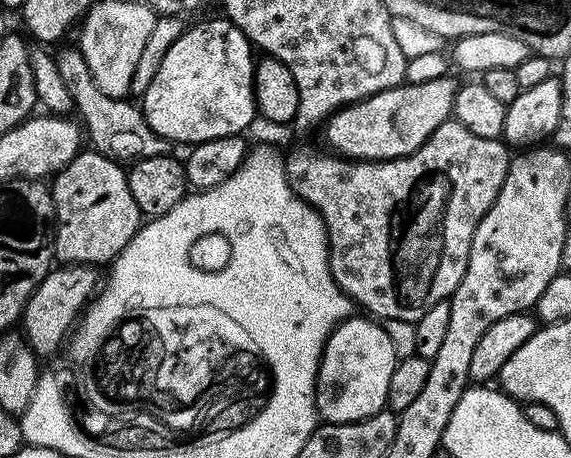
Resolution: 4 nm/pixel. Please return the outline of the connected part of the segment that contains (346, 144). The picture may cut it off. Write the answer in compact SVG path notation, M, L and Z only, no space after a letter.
M453 77L394 85L354 105L343 106L322 126L321 132L327 136L326 148L352 161L392 161L409 156L431 138L441 123L452 120L455 96L460 87L460 82Z

